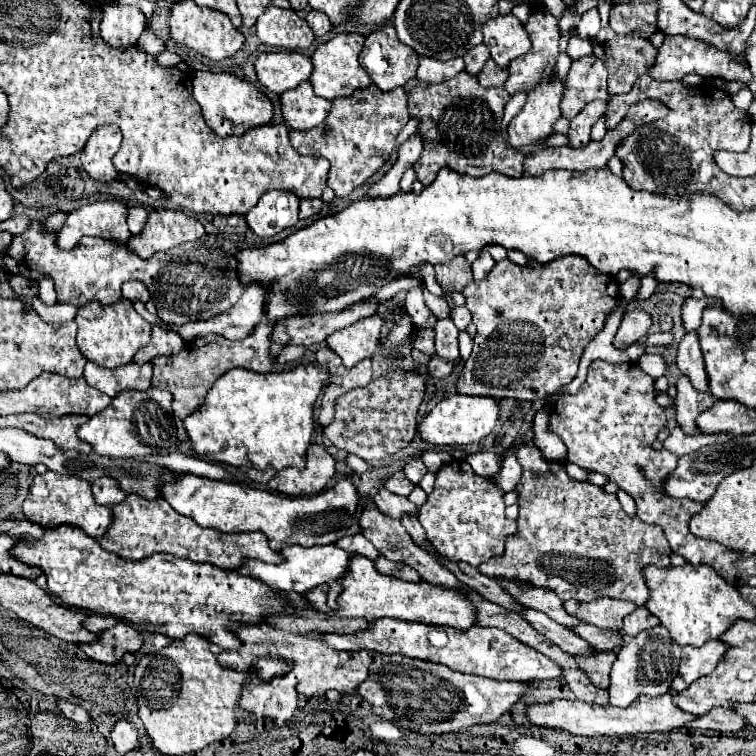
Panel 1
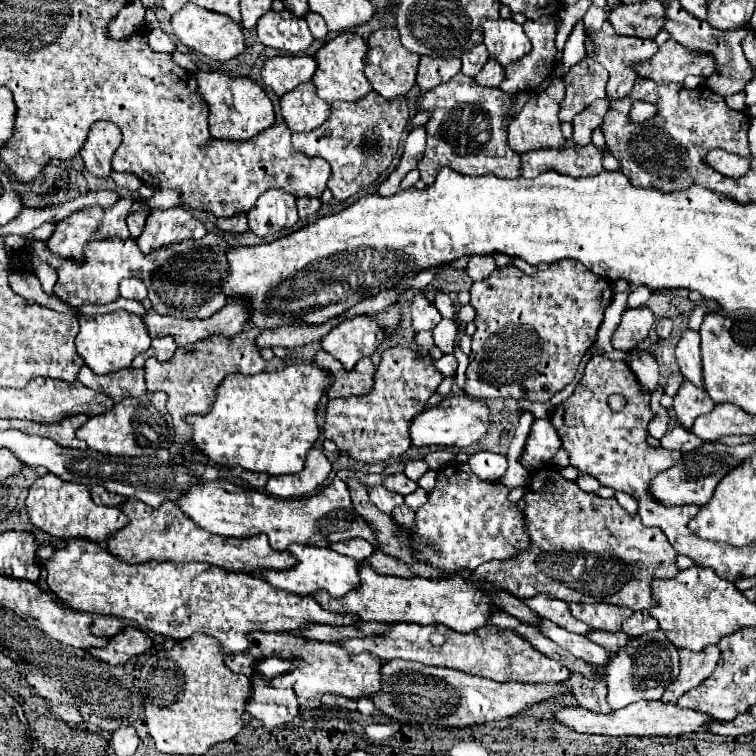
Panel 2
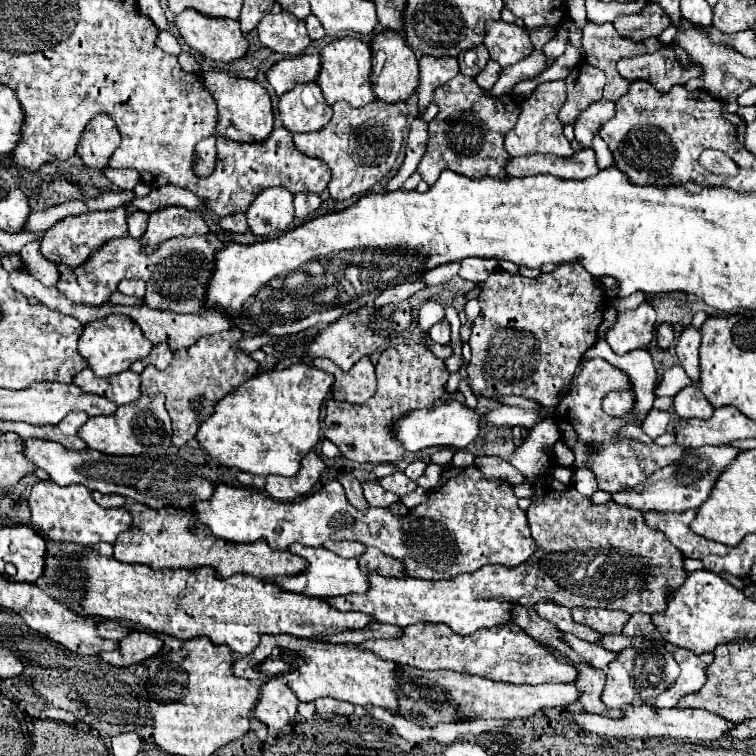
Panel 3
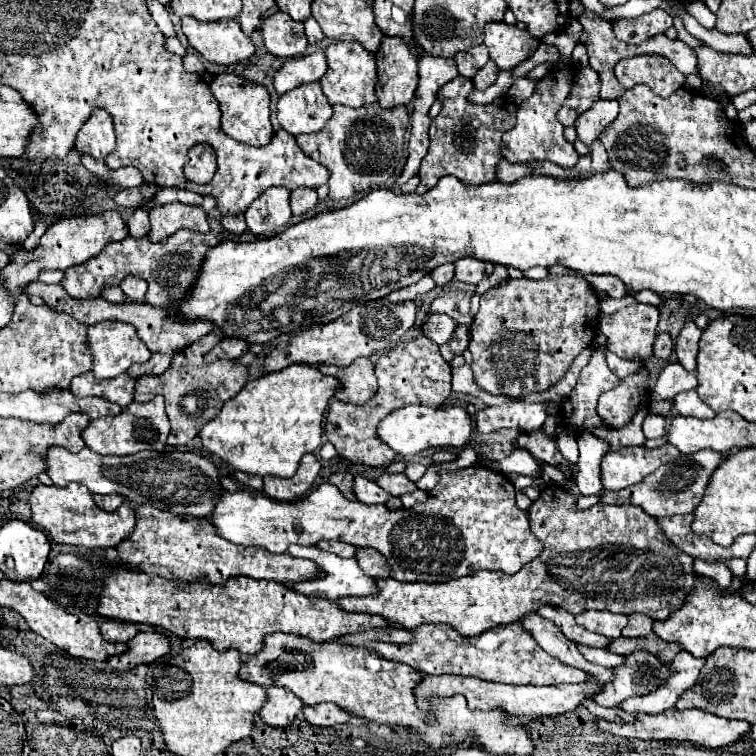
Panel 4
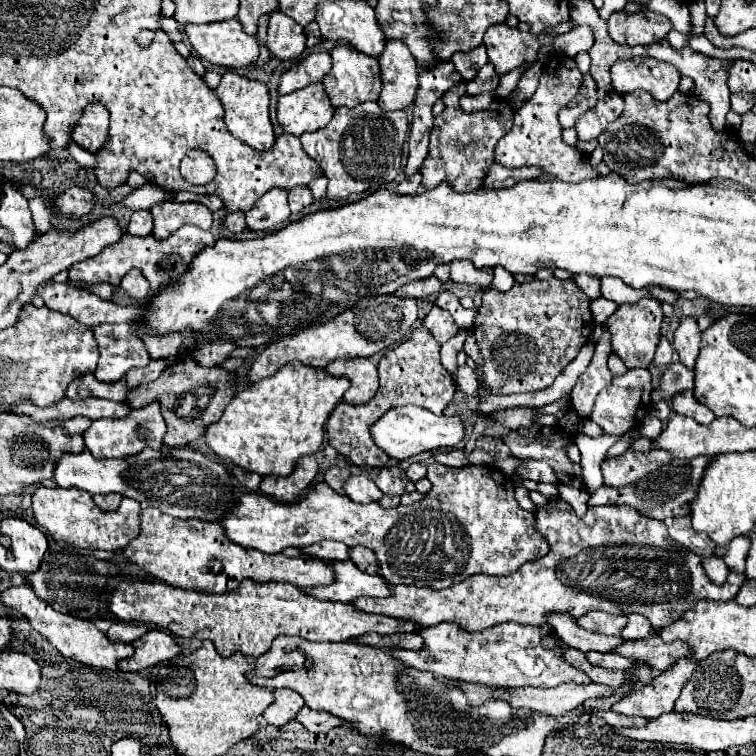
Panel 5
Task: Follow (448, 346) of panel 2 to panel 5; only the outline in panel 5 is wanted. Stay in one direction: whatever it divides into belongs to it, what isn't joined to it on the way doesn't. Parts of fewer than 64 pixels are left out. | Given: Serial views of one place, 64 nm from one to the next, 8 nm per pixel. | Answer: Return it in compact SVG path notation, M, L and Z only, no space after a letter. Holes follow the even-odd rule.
M436 306L424 318L424 328L436 338L438 344L444 344L446 340L450 340L458 332L458 326L454 324L452 316L446 310L440 310Z

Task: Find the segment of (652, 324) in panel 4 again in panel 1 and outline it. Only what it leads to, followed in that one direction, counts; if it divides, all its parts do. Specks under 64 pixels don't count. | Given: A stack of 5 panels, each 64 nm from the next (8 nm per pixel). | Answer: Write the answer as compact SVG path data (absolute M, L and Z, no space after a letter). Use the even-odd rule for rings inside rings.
M634 310L634 312L626 312L622 318L622 324L618 328L618 334L614 338L614 346L616 348L628 348L630 344L634 344L638 338L642 338L648 328L650 328L650 316L642 310Z

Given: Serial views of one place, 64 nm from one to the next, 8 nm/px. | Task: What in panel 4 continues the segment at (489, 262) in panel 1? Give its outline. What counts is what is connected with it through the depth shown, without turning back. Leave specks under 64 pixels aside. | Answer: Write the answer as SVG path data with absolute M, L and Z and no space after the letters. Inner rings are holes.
M464 258L456 262L456 278L466 284L478 284L482 278L490 276L492 272L494 272L494 264L488 262L480 262L472 258Z

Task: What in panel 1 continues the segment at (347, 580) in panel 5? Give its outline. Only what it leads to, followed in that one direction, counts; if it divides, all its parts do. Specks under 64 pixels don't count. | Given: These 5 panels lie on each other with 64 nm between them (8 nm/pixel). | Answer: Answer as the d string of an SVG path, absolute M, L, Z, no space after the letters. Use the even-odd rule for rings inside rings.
M326 544L326 546L312 546L312 548L300 548L300 546L292 546L292 548L282 548L280 556L284 558L280 564L264 564L262 560L244 560L242 568L246 568L250 572L252 578L264 582L266 586L270 586L272 590L294 590L298 594L304 594L312 588L316 588L318 584L330 584L330 594L332 598L336 598L340 594L340 584L336 582L340 576L344 576L344 572L348 570L348 552L344 552L342 548L338 548L336 544Z

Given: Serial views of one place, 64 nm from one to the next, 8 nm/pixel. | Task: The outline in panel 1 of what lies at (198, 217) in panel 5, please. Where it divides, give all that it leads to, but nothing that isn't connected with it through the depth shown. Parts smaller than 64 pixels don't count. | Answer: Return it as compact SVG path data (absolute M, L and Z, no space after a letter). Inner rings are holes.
M158 208L150 212L144 230L132 236L126 246L140 258L150 258L158 250L170 250L188 240L198 240L204 234L204 226L194 216L182 210Z

